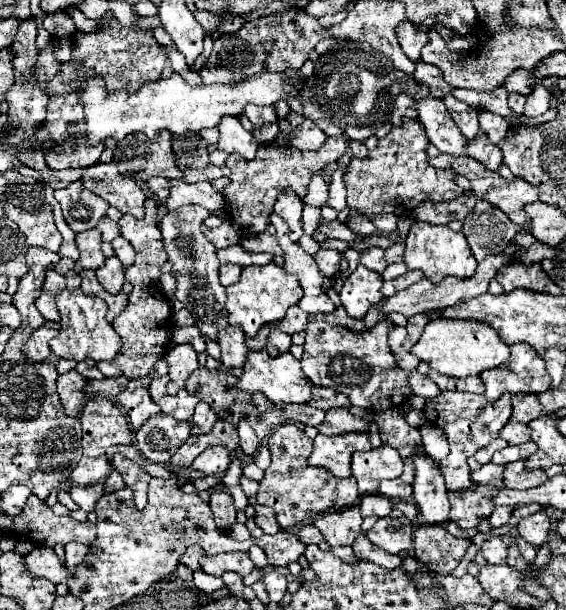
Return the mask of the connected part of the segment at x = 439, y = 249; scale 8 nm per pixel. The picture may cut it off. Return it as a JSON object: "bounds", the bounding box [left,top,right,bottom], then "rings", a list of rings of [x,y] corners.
{"bounds":[405,221,477,283],"rings":[[[415,221],[409,229],[409,235],[405,239],[405,265],[407,269],[421,269],[427,279],[433,283],[439,283],[445,275],[455,277],[471,277],[477,269],[477,261],[473,259],[473,253],[467,245],[465,235],[461,231],[451,231],[447,225],[429,225]]]}

